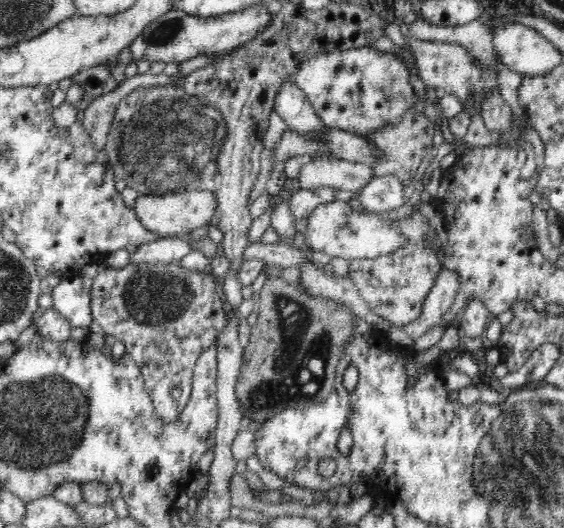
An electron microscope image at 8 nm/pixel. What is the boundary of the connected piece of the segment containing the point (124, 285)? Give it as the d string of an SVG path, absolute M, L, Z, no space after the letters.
M179 261L173 263L160 263L154 264L144 263L128 263L124 268L114 269L112 267L100 268L98 275L93 278L93 286L91 290L91 311L93 322L96 327L99 327L105 333L112 334L118 341L125 344L125 350L129 355L133 355L134 361L140 367L143 382L145 383L146 390L152 399L157 415L166 422L174 422L178 420L180 412L182 412L186 403L189 402L190 394L192 392L192 376L197 358L210 346L217 344L218 332L225 327L226 310L222 303L222 296L216 292L216 281L212 274L208 271L194 271L188 270L186 267L180 265Z

